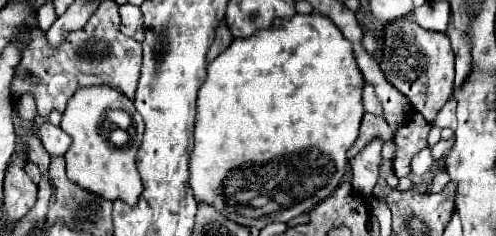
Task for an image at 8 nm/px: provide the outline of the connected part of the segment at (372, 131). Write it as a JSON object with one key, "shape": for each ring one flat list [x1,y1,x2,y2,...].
{"shape":[[365,114,363,116,363,122,361,122,361,132,359,132,359,138,355,142,355,146,347,152,347,158,351,160,353,156,357,156,361,152,363,146,367,146,371,140,375,138,381,138,383,142,391,140,393,138,393,132,384,118,379,118,375,114]]}

